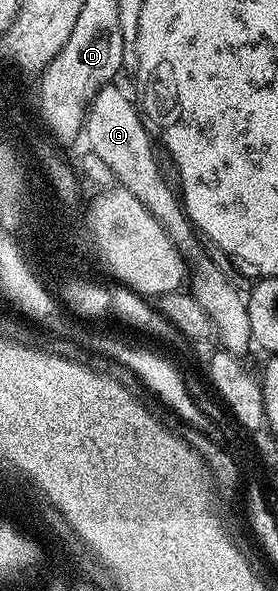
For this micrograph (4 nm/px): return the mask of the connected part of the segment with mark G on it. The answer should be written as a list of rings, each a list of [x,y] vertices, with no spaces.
[[[108,85],[102,88],[89,102],[85,115],[83,139],[89,142],[88,150],[98,155],[110,167],[116,182],[130,191],[161,223],[161,228],[171,237],[173,244],[182,252],[188,253],[193,247],[195,228],[185,214],[178,192],[165,180],[157,155],[153,152],[154,140],[138,108],[117,88]]]

